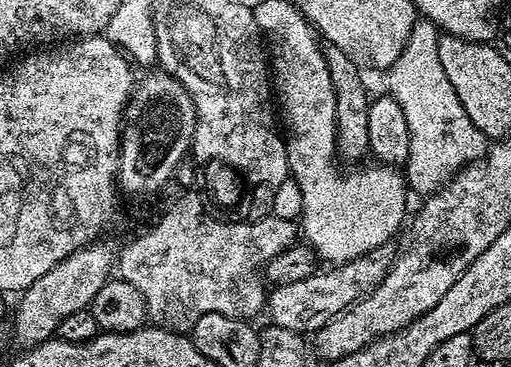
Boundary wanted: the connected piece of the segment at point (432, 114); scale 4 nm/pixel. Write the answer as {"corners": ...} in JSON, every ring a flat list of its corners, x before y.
{"corners":[[424,17,418,18,407,37,403,51,398,60,387,70,389,76,388,94,395,101,399,101,399,109,403,109,403,117,407,117,407,133,411,133,411,149,409,160,403,165,403,174,408,190,418,197,434,194,441,189,441,185,456,175,461,168,473,163,476,159,484,159,491,143,486,135,475,129,475,121,467,117,459,97,455,97,455,89,451,89,451,81,447,81,447,73,443,73,443,65,439,62,438,28]]}

